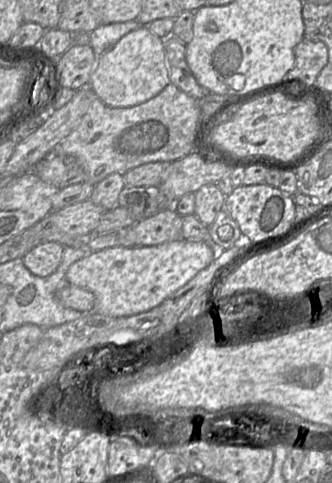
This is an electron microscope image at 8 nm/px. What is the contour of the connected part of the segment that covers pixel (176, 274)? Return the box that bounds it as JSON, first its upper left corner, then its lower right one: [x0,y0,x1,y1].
[66,239,214,317]

